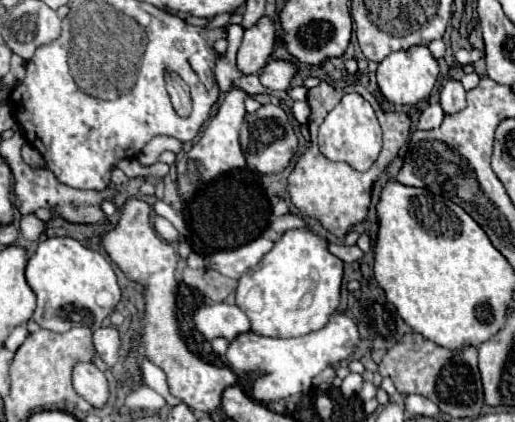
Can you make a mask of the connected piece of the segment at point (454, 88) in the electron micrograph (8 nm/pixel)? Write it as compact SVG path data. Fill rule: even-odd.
M449 80L441 88L441 106L443 106L445 114L455 114L467 106L465 88L461 86L459 80Z

